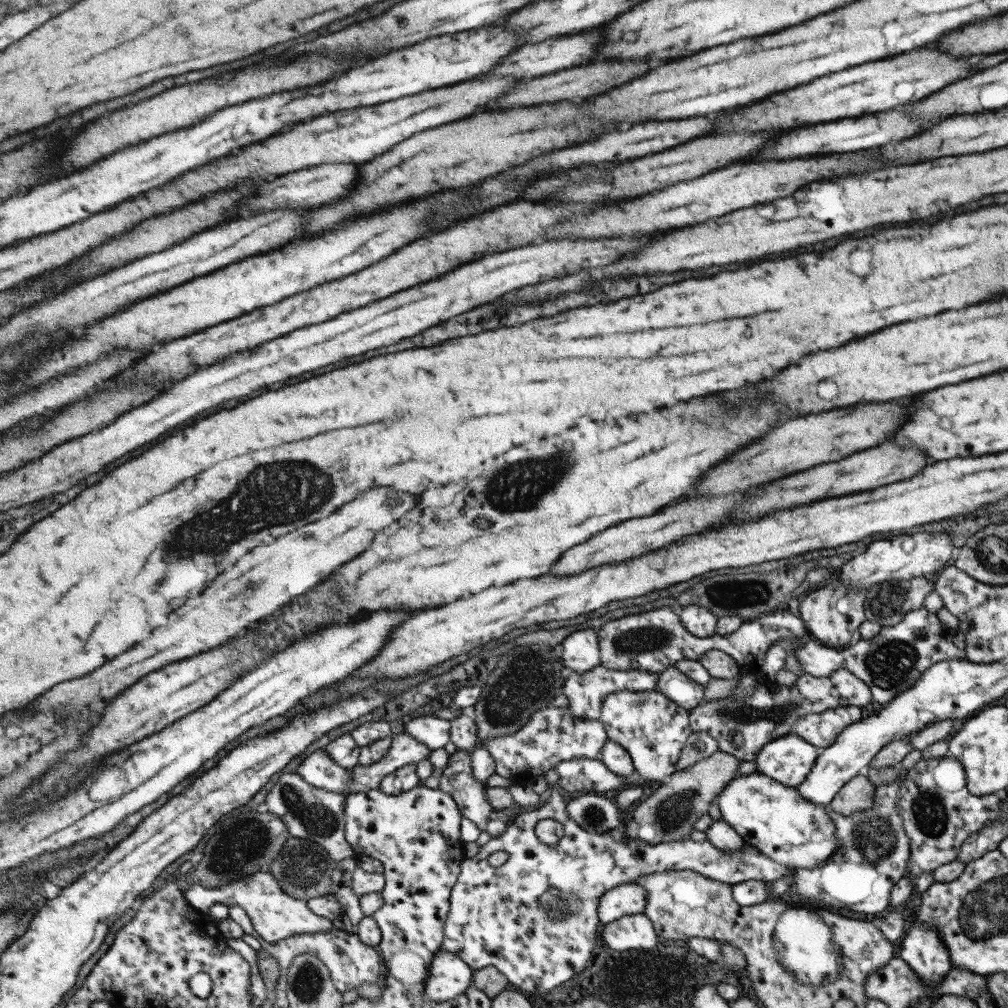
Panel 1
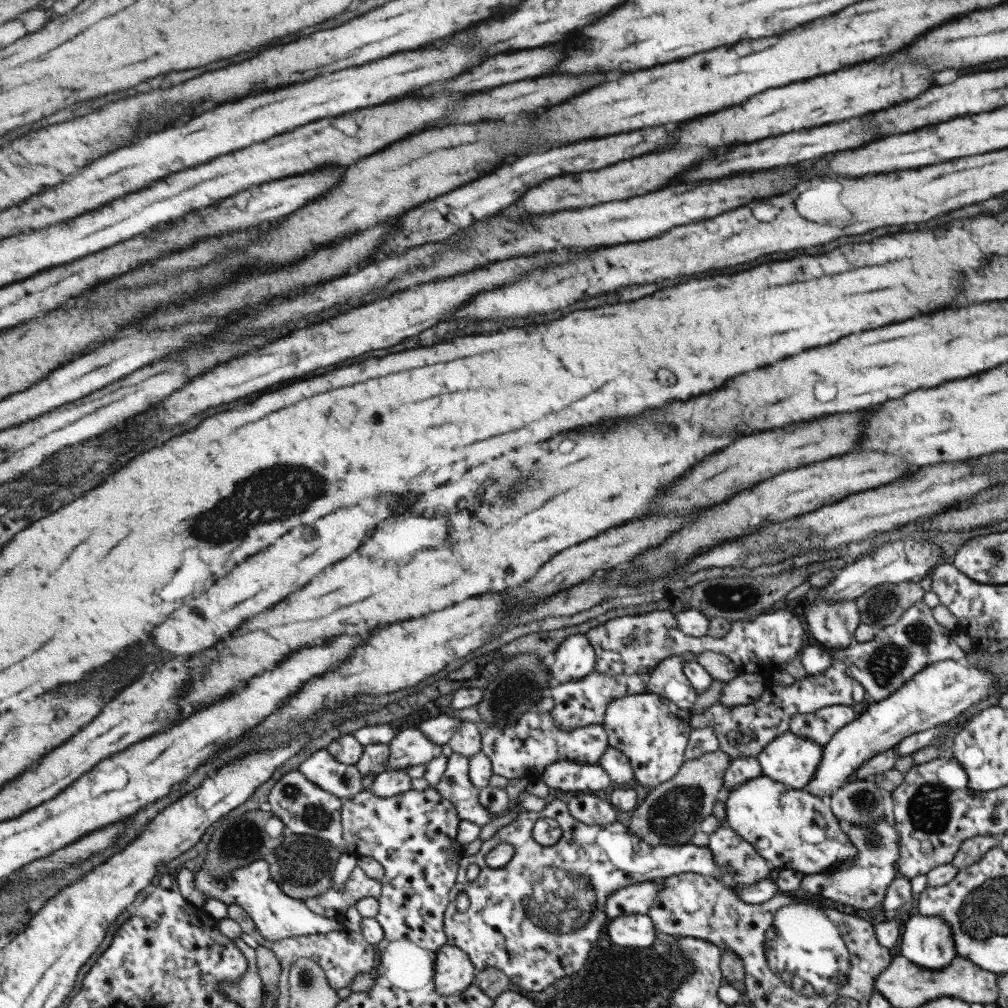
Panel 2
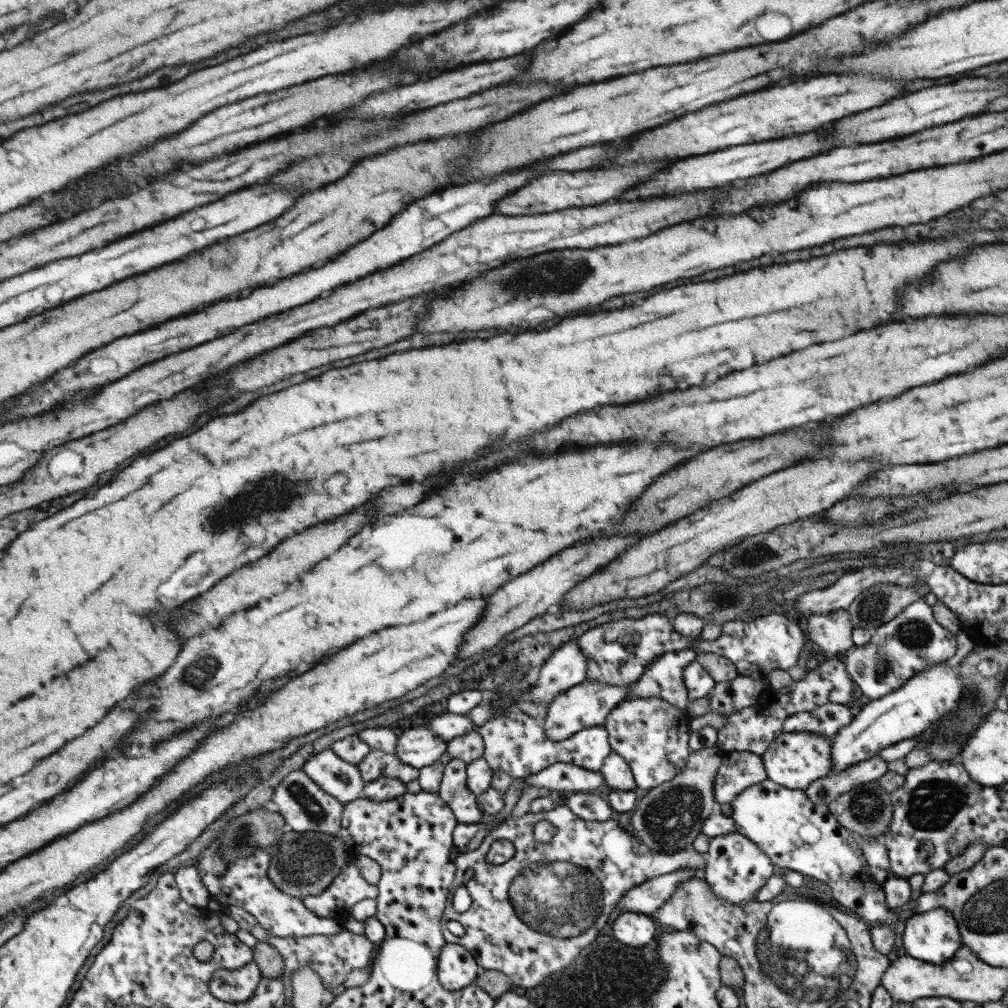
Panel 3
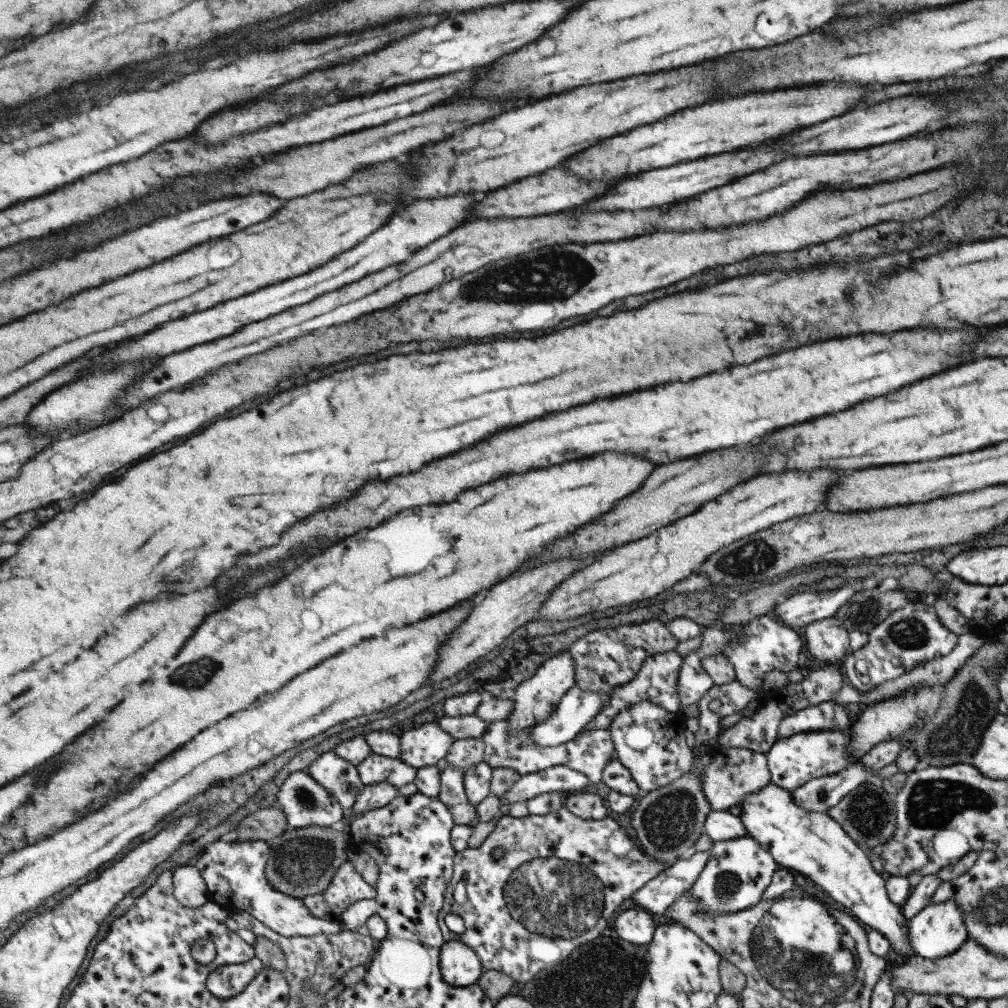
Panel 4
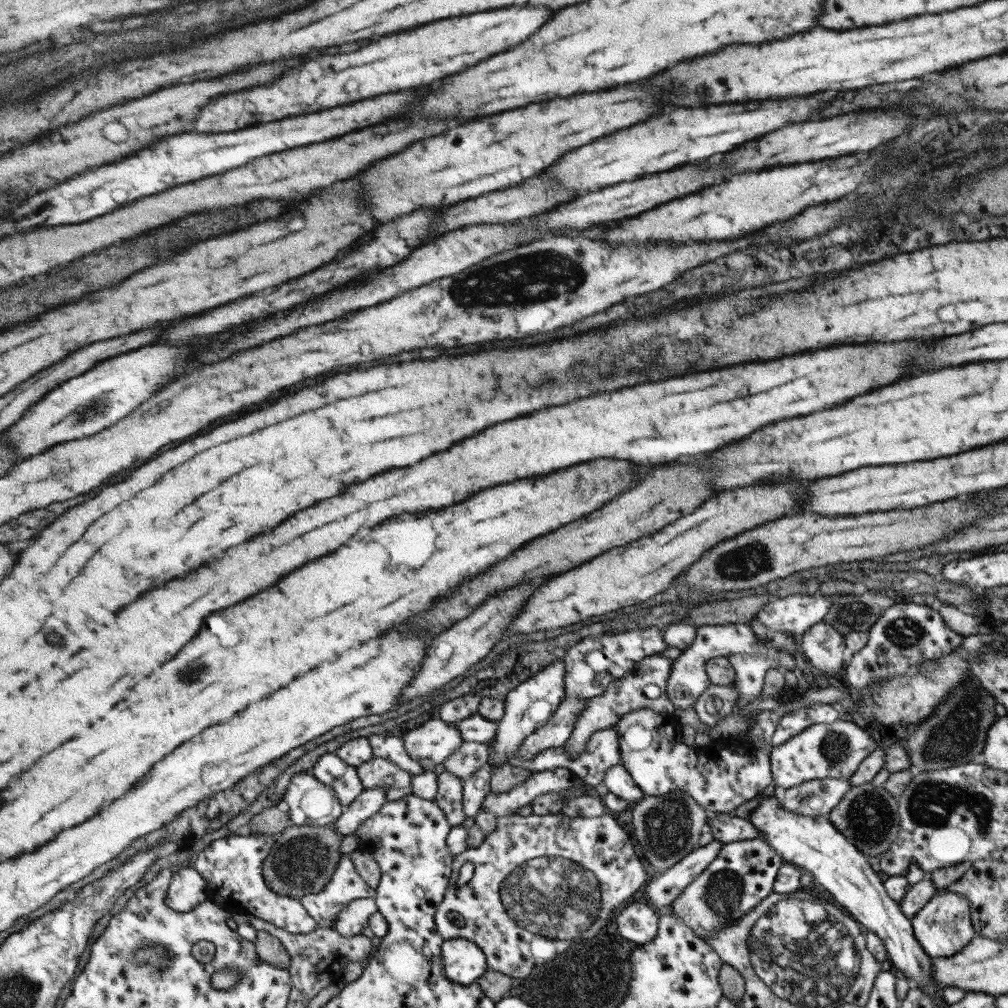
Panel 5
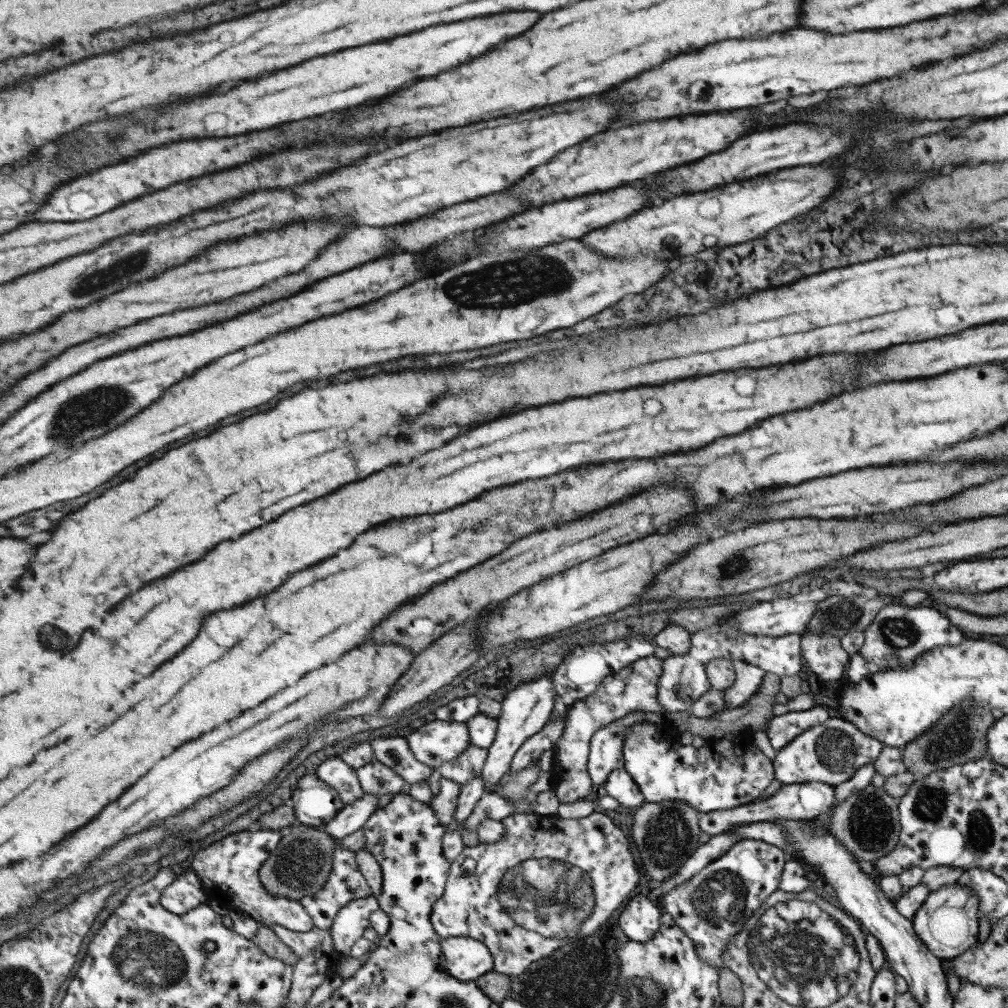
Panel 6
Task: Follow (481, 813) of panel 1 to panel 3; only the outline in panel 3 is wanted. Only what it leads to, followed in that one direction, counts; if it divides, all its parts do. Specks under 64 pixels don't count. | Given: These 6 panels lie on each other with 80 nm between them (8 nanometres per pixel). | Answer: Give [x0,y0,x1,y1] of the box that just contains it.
[437,759,483,823]

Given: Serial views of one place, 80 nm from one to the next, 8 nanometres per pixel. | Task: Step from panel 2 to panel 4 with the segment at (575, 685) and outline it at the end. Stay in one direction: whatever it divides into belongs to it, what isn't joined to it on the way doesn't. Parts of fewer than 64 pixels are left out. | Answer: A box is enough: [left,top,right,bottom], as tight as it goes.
[531,687,608,747]

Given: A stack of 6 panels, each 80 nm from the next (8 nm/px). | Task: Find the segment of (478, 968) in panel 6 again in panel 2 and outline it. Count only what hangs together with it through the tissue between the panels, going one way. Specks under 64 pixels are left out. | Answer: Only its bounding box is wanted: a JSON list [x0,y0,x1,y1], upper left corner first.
[434,945,477,996]

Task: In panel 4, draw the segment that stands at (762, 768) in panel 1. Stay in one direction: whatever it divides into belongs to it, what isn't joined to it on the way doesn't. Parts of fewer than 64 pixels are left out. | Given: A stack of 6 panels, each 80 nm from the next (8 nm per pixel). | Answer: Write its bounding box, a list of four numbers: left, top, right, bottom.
[764,729,853,792]

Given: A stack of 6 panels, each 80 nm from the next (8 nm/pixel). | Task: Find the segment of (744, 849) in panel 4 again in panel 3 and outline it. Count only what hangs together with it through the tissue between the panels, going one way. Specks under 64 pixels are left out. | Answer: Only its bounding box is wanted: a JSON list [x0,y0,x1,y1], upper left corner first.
[699,832,776,904]

